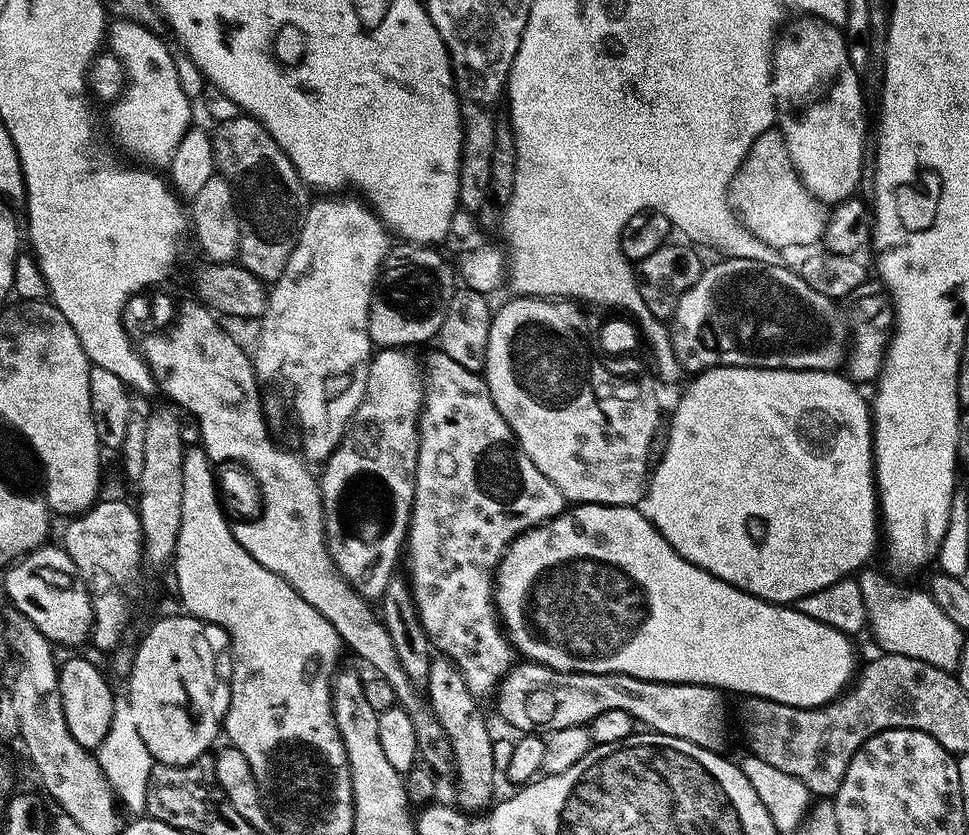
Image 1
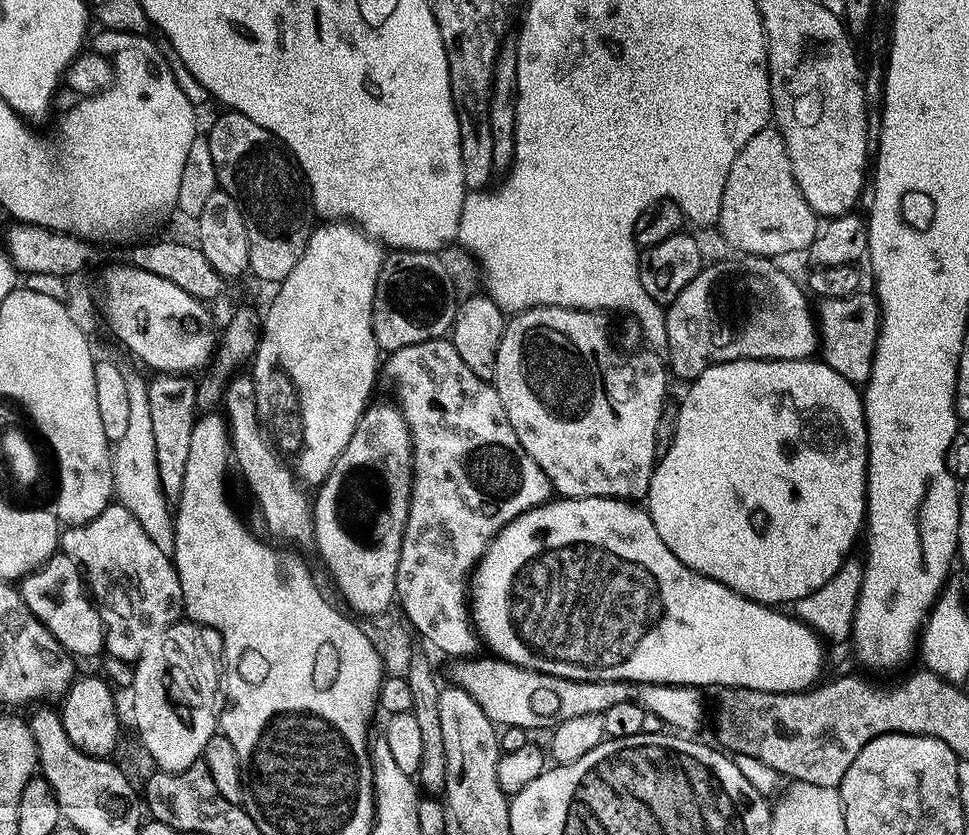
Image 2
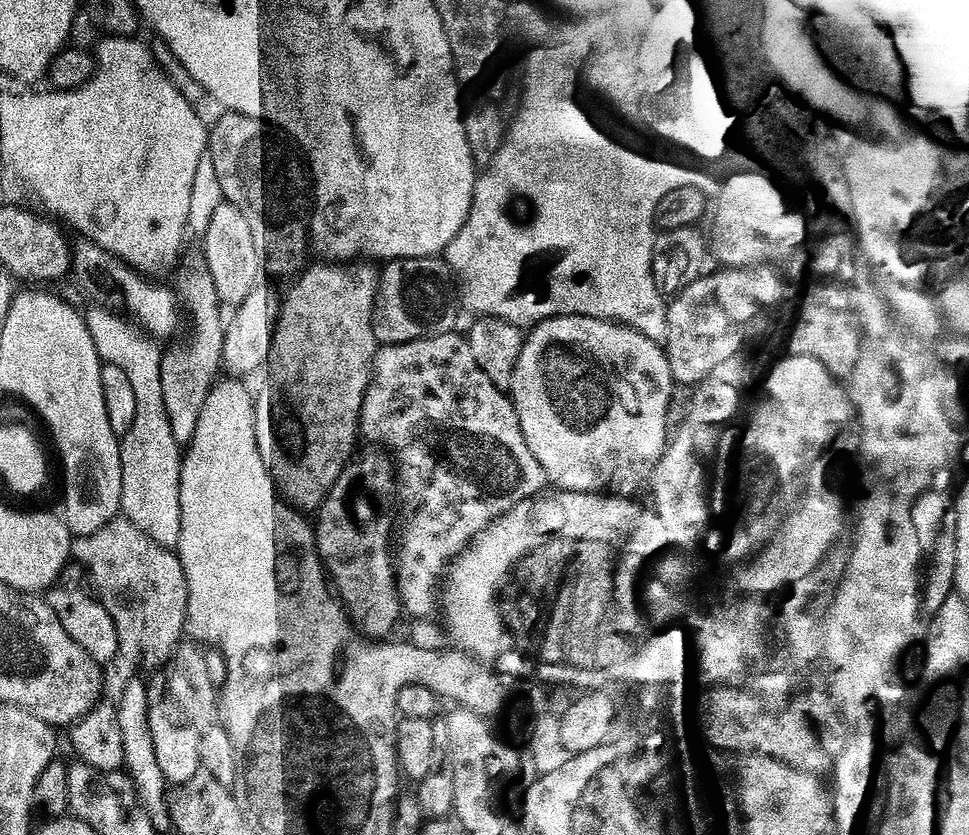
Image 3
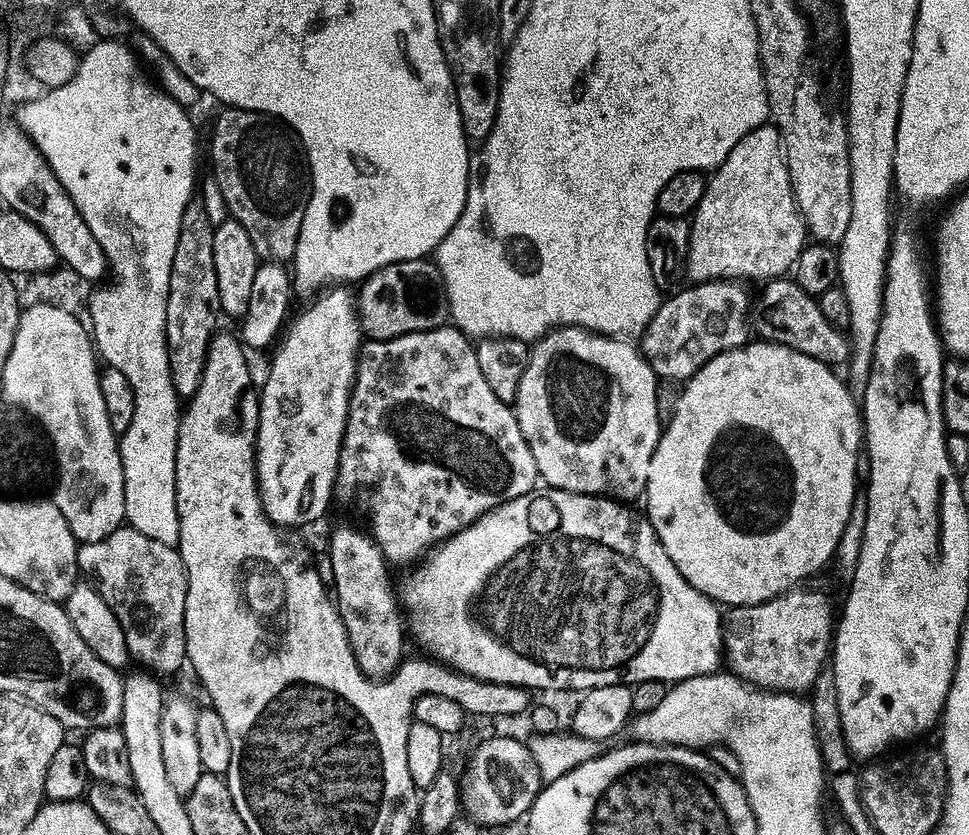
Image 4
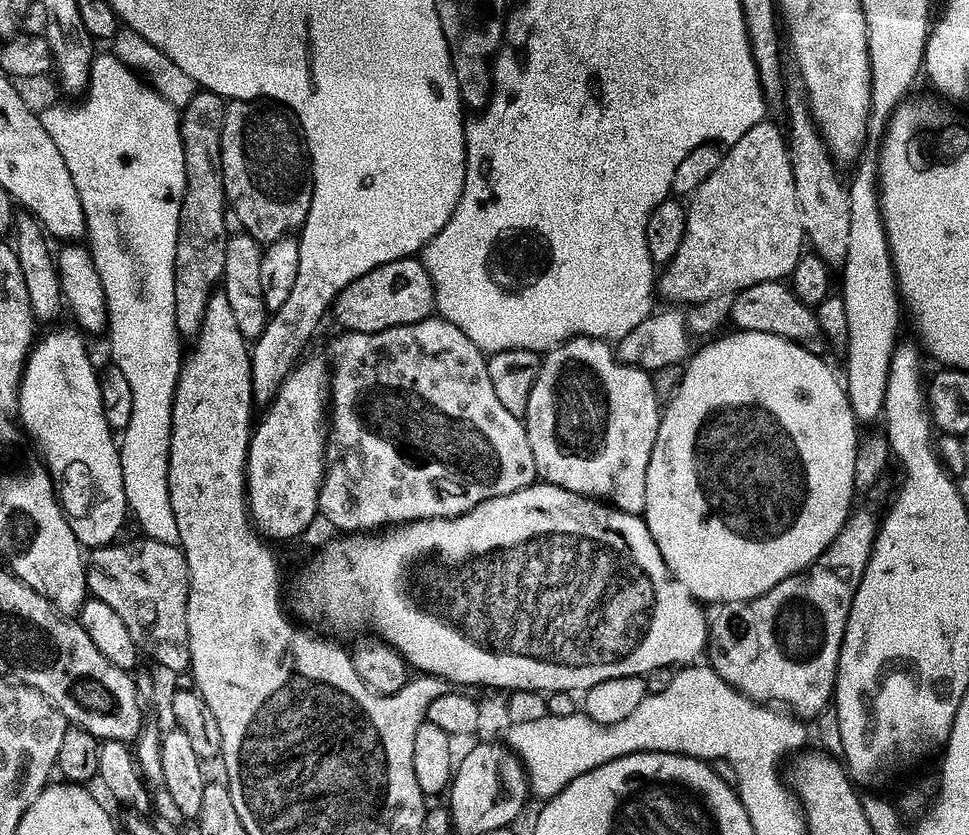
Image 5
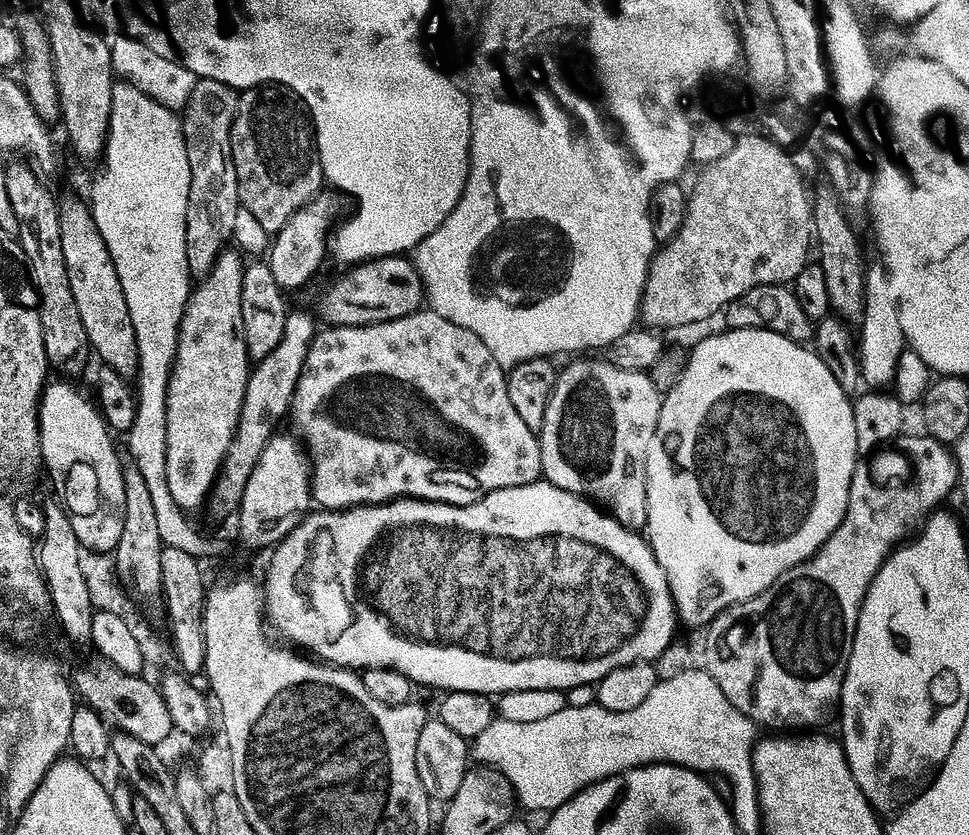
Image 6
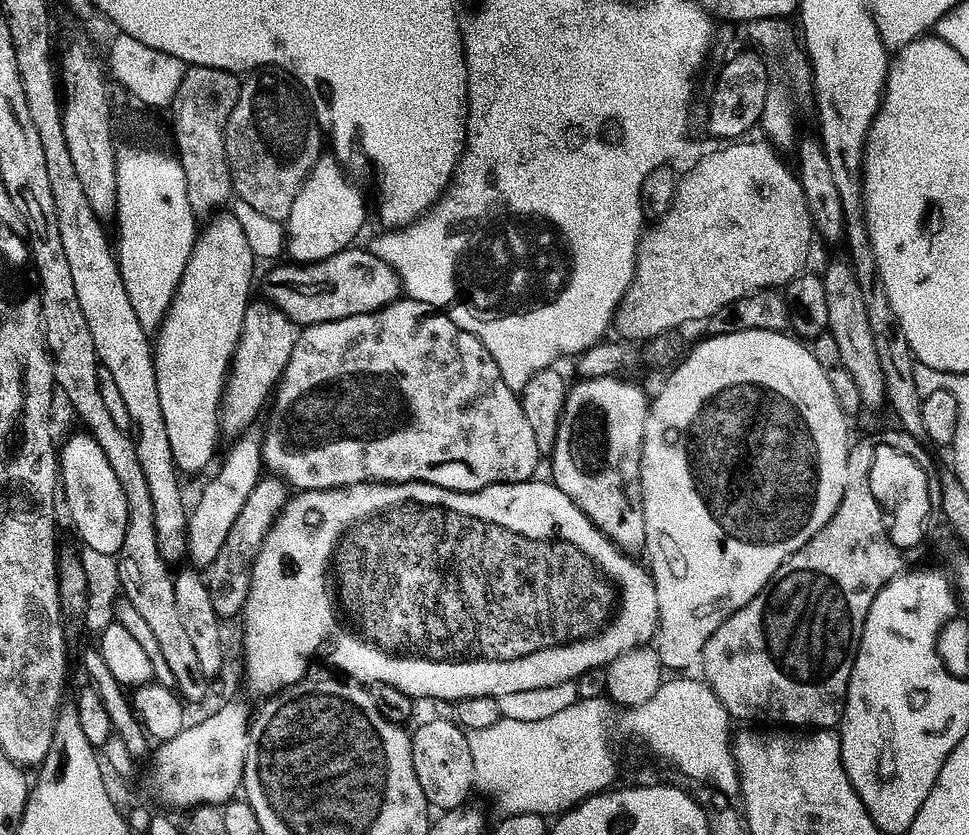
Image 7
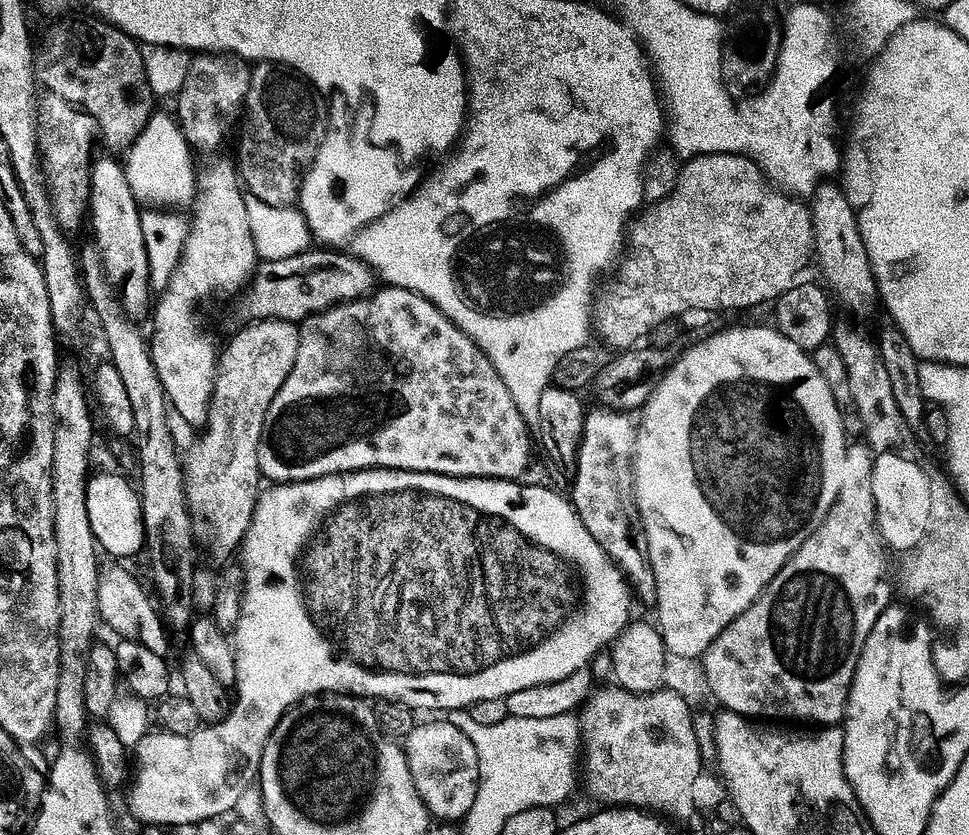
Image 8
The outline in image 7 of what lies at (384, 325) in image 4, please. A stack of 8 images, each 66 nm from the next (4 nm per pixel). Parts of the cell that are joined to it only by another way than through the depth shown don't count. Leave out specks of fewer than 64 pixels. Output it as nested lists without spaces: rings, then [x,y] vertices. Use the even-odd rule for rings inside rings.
[[[351,246],[344,252],[334,254],[333,257],[318,261],[317,264],[286,263],[285,268],[276,268],[268,276],[268,295],[266,300],[275,305],[280,312],[294,321],[297,326],[309,324],[325,324],[326,322],[338,322],[346,318],[354,318],[362,314],[374,314],[378,310],[388,308],[395,304],[402,296],[400,275],[390,265],[382,262],[371,250]]]

